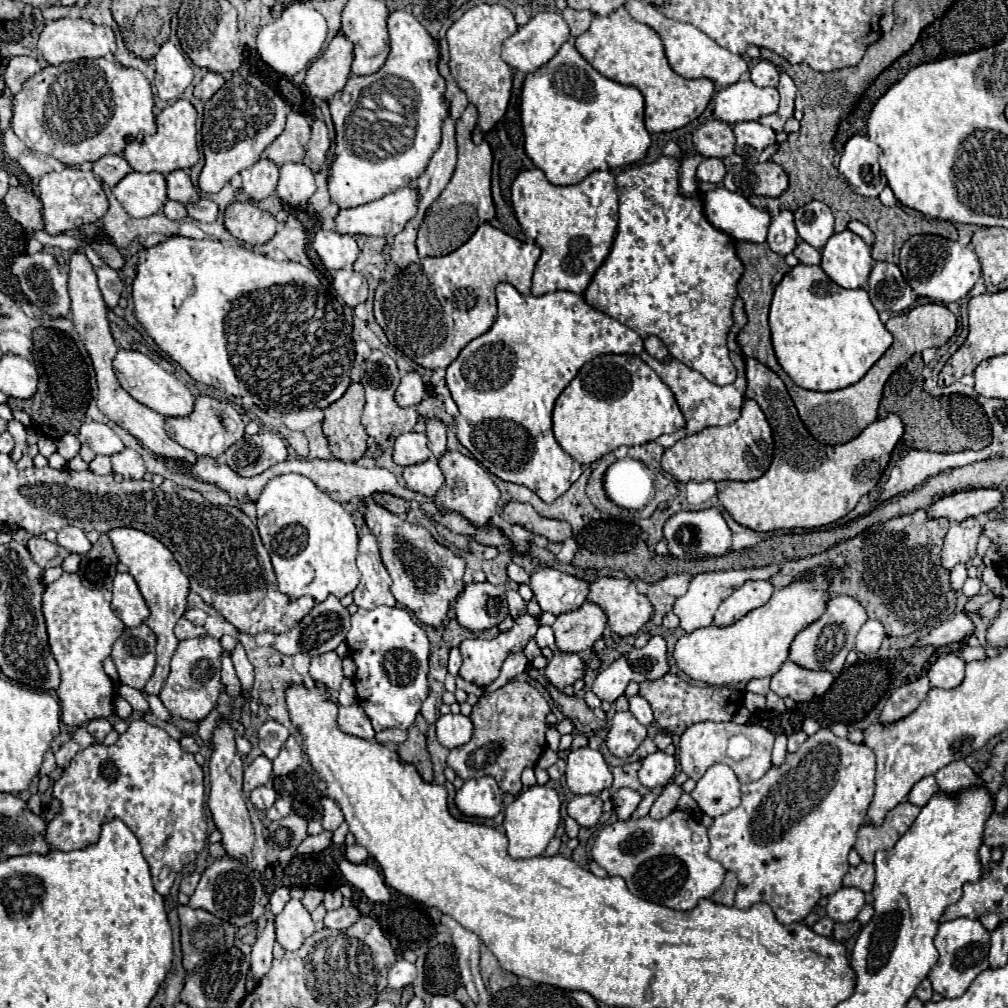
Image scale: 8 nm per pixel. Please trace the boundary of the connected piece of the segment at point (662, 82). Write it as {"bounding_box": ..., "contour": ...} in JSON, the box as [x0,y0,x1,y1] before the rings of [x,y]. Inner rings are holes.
{"bounding_box":[574,8,714,132],"contour":[[[618,8],[608,16],[594,16],[590,28],[574,40],[574,46],[582,58],[602,76],[634,86],[642,92],[648,104],[644,114],[648,132],[672,132],[690,124],[706,110],[714,94],[712,80],[688,80],[678,76],[666,60],[660,36],[656,36],[656,32],[646,24],[636,22],[624,8]]]}

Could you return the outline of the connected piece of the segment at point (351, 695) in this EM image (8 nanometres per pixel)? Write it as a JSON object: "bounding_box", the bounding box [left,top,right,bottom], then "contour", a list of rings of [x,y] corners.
{"bounding_box":[338,678,358,706],"contour":[[[344,678],[342,682],[342,688],[340,688],[340,694],[338,694],[338,704],[342,706],[352,706],[358,702],[358,696],[356,696],[356,690],[354,690],[354,684],[352,680]]]}

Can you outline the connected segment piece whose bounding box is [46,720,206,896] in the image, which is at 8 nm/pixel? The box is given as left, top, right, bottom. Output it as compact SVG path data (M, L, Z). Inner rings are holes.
M132 720L132 722L130 722L130 728L128 728L124 734L120 734L118 742L116 742L116 744L112 744L112 746L102 746L102 744L98 744L98 742L96 742L96 744L92 744L92 746L88 746L88 748L84 748L84 750L80 750L80 752L72 758L70 766L62 772L62 778L60 778L58 782L54 782L54 798L58 798L58 800L62 802L62 812L60 812L52 822L48 822L46 840L52 844L52 848L56 848L56 850L82 850L82 848L86 848L86 846L90 846L90 844L96 844L96 842L98 842L98 834L100 834L100 826L102 826L102 824L106 824L108 820L120 818L120 820L122 820L122 822L124 822L124 824L134 832L134 836L138 838L140 846L142 846L142 854L144 854L146 862L150 864L154 890L156 890L158 894L162 894L162 896L166 896L166 894L170 892L170 886L174 884L174 878L176 878L176 874L184 868L184 864L188 864L190 860L196 860L196 856L200 854L200 850L202 850L202 848L204 848L204 844L206 844L204 772L202 772L202 768L196 764L194 754L188 754L188 752L184 752L184 750L180 748L178 740L172 740L172 738L170 738L162 728L156 728L156 726L152 726L152 724L144 722L144 720Z

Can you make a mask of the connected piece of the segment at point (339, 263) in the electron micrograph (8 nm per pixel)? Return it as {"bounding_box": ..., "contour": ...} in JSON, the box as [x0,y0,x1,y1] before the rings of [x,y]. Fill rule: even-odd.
{"bounding_box":[312,230,360,270],"contour":[[[318,230],[312,248],[318,252],[322,264],[328,270],[340,270],[346,264],[354,264],[360,254],[354,236],[338,234],[334,230]]]}

